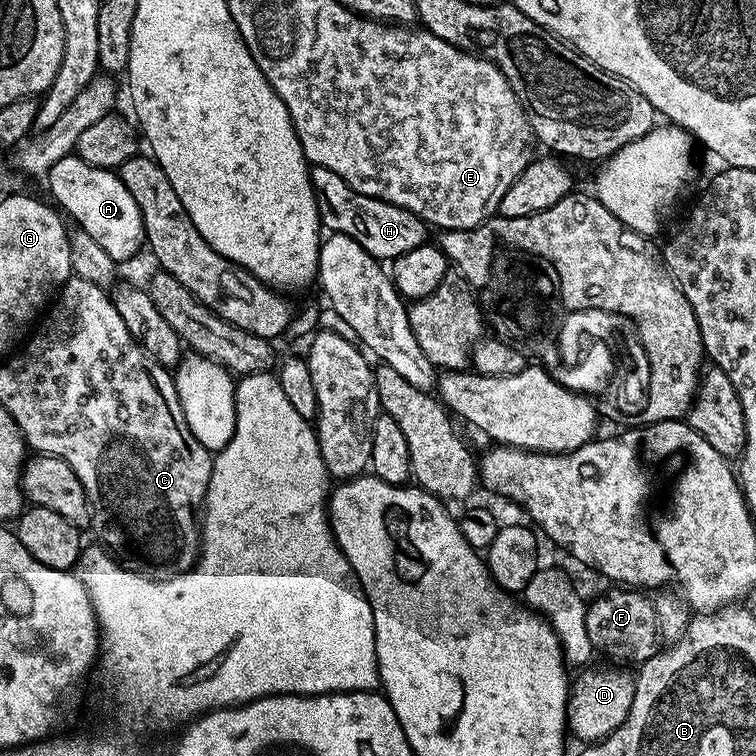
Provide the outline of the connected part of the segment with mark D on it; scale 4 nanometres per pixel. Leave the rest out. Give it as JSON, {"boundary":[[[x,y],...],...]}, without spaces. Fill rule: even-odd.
{"boundary":[[[605,664],[598,668],[593,666],[581,669],[577,677],[573,677],[568,691],[567,702],[567,722],[568,729],[571,735],[575,735],[582,740],[581,743],[599,743],[610,733],[618,728],[626,720],[626,716],[630,712],[631,703],[634,700],[634,690],[636,689],[635,673],[624,666],[616,664]]]}

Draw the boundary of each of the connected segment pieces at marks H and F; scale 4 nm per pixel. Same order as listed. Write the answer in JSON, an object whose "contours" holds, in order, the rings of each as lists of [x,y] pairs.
{"contours":[[[[326,166],[313,167],[311,174],[321,225],[329,233],[337,232],[346,234],[346,238],[354,238],[354,242],[358,242],[362,250],[366,250],[366,254],[375,260],[391,262],[402,254],[410,254],[410,250],[429,243],[429,225],[418,214],[354,191],[342,177],[334,174],[334,170],[326,170]]],[[[612,586],[609,587],[609,592],[604,592],[601,594],[600,597],[597,598],[596,601],[591,601],[591,603],[588,604],[588,613],[586,614],[586,634],[590,634],[590,642],[592,643],[593,649],[595,649],[595,651],[597,653],[600,652],[602,655],[604,656],[609,656],[609,658],[607,658],[609,661],[612,662],[619,662],[621,665],[624,666],[639,666],[642,664],[645,664],[646,661],[648,661],[650,659],[651,656],[654,655],[655,652],[657,652],[658,650],[658,637],[656,634],[656,606],[655,603],[653,603],[653,601],[651,599],[648,600],[645,595],[645,593],[643,591],[637,590],[635,588],[630,588],[627,586]]]]}

